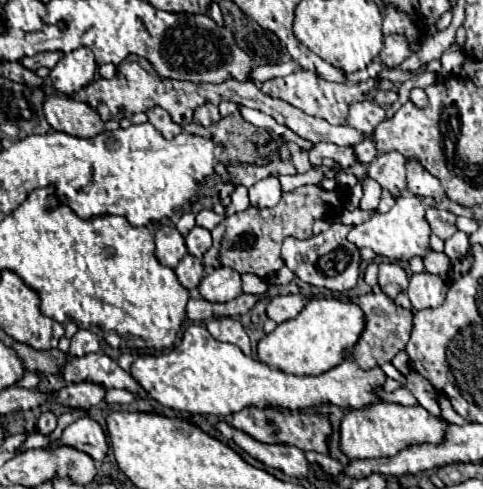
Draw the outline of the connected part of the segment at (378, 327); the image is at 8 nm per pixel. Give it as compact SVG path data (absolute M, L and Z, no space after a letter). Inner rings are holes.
M368 293L368 295L360 295L360 297L340 295L338 299L356 303L364 313L364 319L366 319L364 331L360 333L360 339L356 341L354 351L352 351L352 357L358 361L358 365L362 369L372 369L374 365L384 365L384 363L392 361L392 357L406 347L406 343L410 339L410 329L412 329L412 311L398 307L384 293Z

